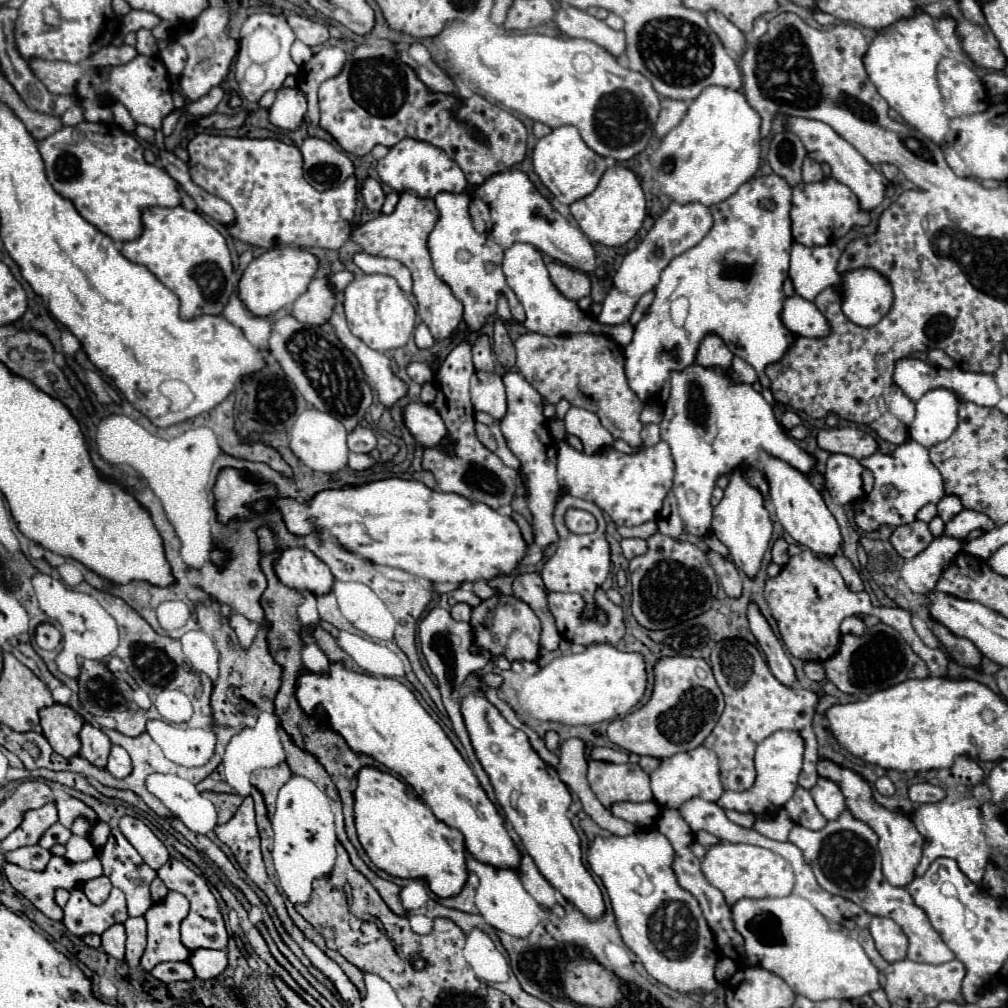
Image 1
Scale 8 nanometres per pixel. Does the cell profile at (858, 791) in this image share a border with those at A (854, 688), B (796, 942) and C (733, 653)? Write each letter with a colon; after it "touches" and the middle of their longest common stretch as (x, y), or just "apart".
A: apart
B: apart
C: touches (816, 768)

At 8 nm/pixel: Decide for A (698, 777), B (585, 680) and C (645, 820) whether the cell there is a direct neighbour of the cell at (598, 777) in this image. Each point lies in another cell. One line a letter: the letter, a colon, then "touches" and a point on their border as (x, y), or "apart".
A: touches (650, 786)
B: apart
C: touches (630, 801)

